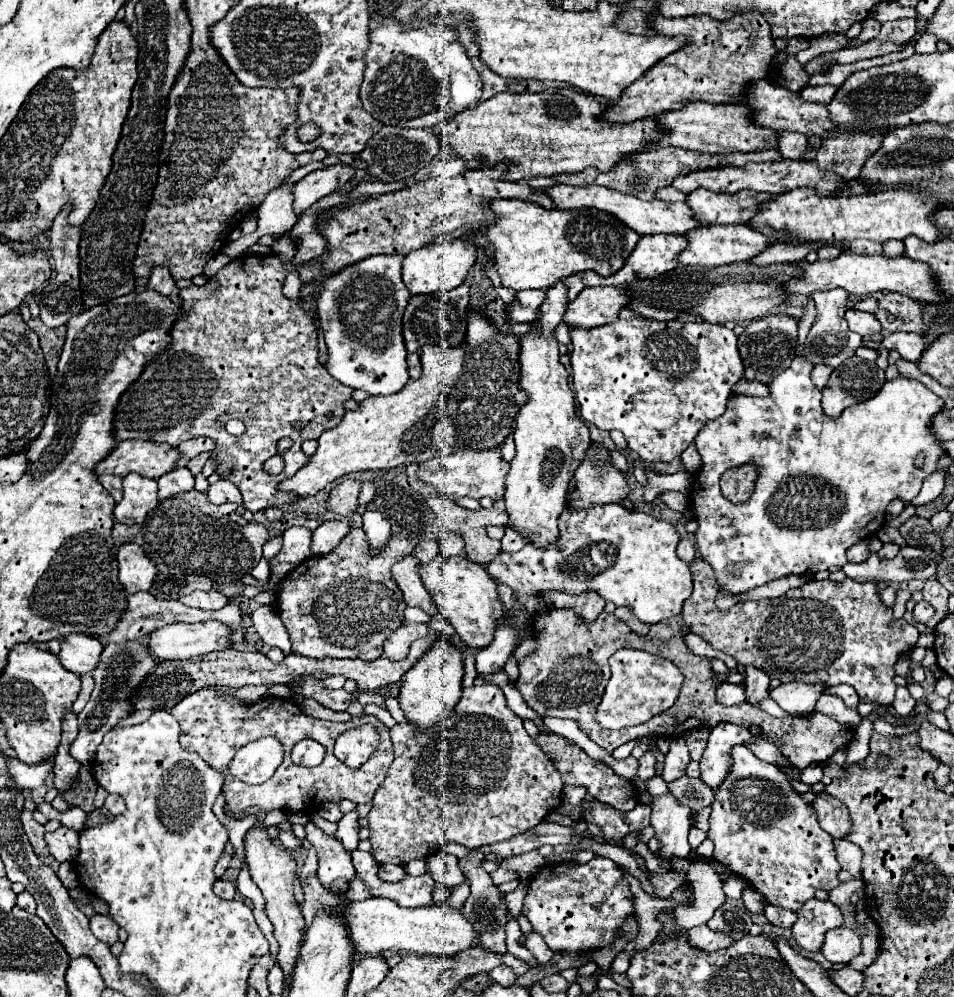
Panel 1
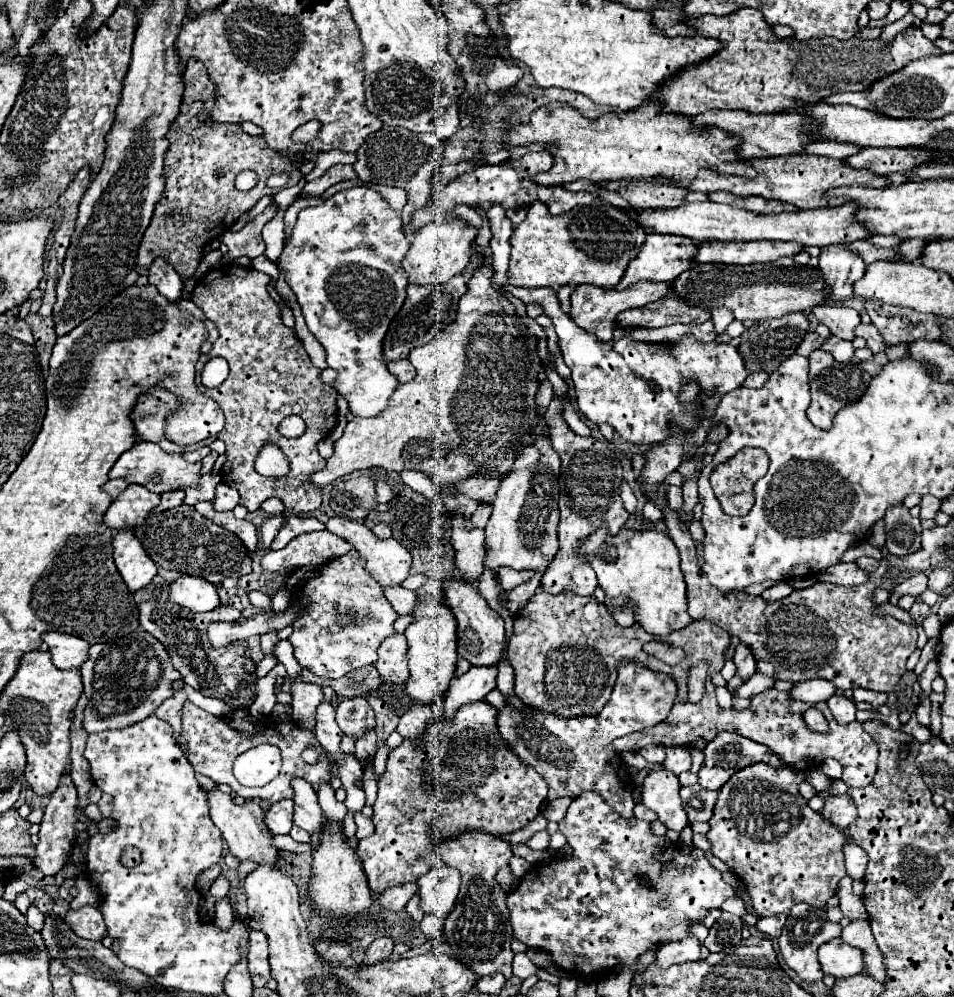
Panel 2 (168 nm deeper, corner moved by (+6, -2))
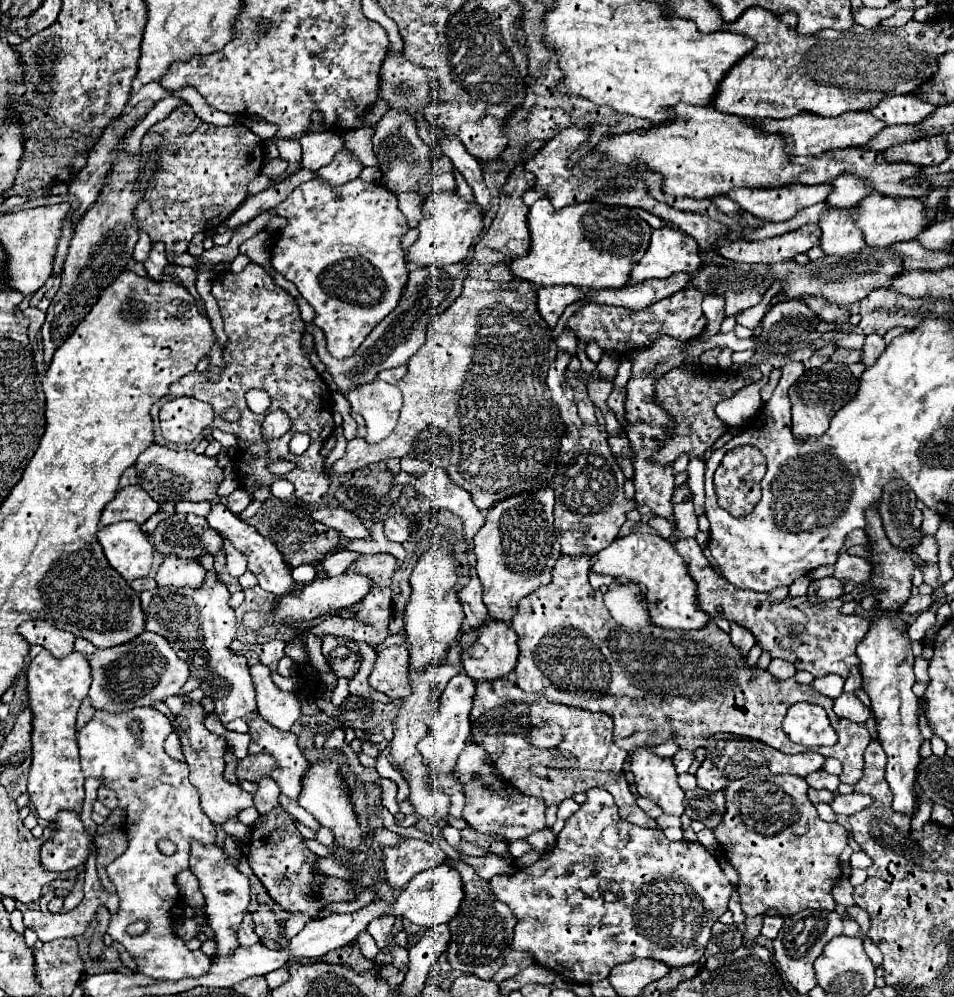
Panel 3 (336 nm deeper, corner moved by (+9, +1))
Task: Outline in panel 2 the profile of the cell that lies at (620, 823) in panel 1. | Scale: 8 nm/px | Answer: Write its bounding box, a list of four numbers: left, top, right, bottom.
[506,792,734,978]

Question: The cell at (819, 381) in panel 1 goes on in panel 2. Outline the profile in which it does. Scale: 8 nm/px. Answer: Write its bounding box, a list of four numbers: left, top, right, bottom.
[810,350,834,378]

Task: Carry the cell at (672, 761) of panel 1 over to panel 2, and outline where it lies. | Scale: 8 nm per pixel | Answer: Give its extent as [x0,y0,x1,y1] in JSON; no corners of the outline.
[664,746,690,774]

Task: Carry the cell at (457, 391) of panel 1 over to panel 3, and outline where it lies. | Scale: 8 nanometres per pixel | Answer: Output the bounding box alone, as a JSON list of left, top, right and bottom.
[331,163,563,509]

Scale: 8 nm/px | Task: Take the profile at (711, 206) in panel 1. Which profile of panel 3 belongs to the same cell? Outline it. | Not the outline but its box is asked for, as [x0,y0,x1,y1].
[727,185,831,221]

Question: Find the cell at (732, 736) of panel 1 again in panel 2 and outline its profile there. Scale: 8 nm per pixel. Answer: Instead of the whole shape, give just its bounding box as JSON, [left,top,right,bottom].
[698,732,784,790]

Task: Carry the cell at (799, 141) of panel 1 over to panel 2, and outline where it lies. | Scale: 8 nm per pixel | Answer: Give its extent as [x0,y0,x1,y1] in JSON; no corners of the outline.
[804,140,860,160]

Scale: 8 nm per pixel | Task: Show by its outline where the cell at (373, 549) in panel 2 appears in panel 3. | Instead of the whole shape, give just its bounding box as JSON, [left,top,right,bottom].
[309,507,371,539]

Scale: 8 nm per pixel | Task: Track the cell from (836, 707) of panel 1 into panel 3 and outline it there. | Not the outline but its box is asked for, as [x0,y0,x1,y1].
[833,693,871,723]

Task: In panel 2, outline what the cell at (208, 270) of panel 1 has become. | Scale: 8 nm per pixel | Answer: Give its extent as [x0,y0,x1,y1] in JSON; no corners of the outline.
[220,202,278,262]

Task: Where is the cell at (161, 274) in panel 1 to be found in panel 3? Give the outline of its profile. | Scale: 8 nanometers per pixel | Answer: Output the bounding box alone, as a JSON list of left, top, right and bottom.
[143,243,169,281]

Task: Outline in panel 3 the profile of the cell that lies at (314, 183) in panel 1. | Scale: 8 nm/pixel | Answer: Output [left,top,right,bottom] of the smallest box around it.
[317,151,363,185]

